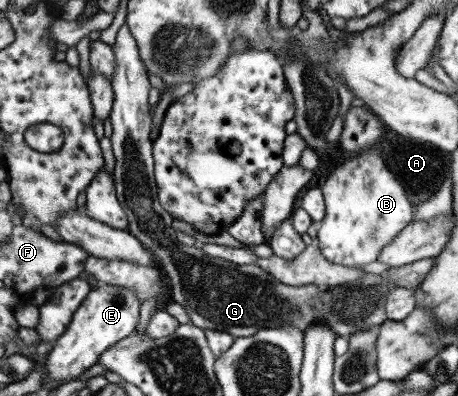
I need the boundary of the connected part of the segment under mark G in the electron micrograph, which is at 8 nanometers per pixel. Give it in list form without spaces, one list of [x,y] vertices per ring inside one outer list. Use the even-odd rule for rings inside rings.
[[[122,24],[116,33],[115,43],[112,45],[115,57],[114,68],[112,76],[109,78],[112,87],[112,106],[108,115],[112,129],[109,139],[114,159],[113,187],[115,187],[117,201],[128,221],[127,231],[156,257],[157,267],[163,272],[169,285],[170,301],[178,303],[185,310],[190,323],[202,330],[215,329],[229,333],[236,338],[247,337],[260,329],[271,329],[285,324],[297,326],[303,332],[308,325],[315,321],[321,322],[323,325],[330,325],[336,337],[347,338],[356,331],[378,326],[382,321],[385,321],[386,293],[396,286],[386,279],[385,271],[381,274],[367,273],[361,279],[356,279],[351,283],[333,285],[330,291],[329,286],[323,288],[315,284],[285,285],[277,281],[269,272],[265,273],[257,264],[234,265],[230,261],[203,253],[195,245],[183,246],[177,241],[175,231],[171,227],[172,217],[160,206],[153,179],[152,141],[148,136],[151,127],[151,109],[147,105],[150,87],[149,80],[147,80],[148,73],[139,59],[135,41],[131,37],[128,27]]]

